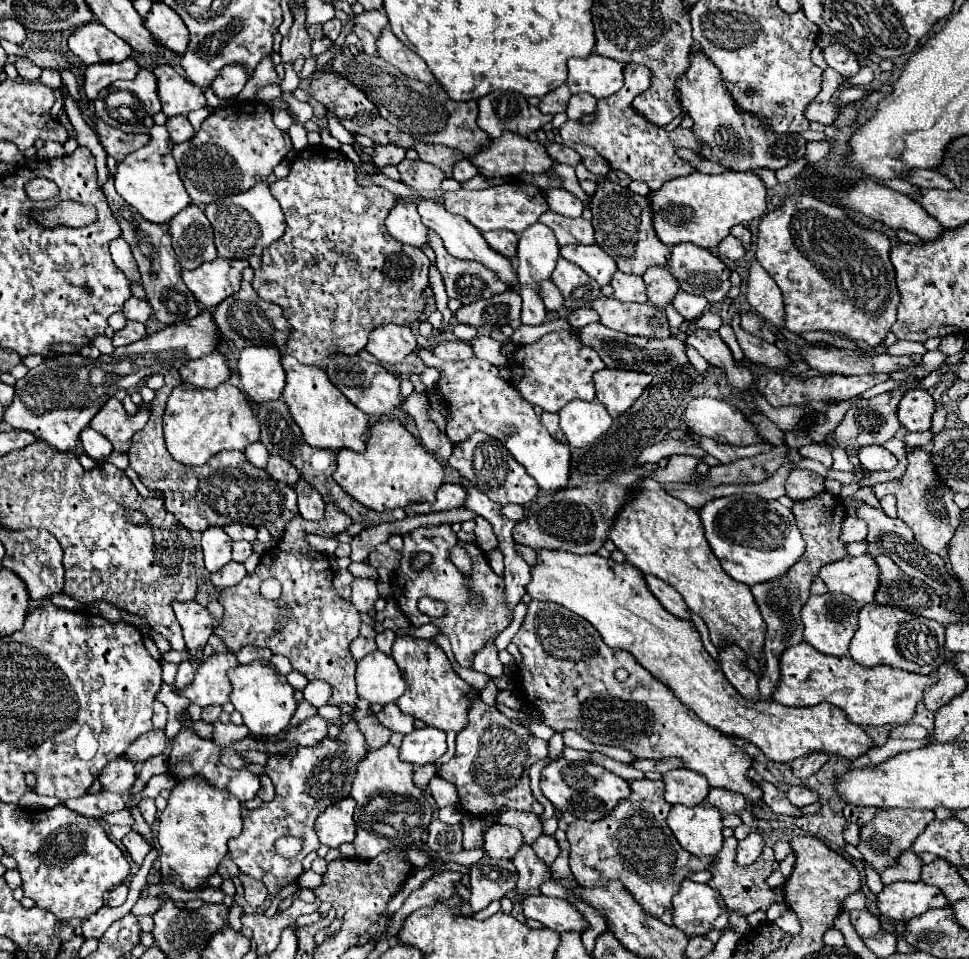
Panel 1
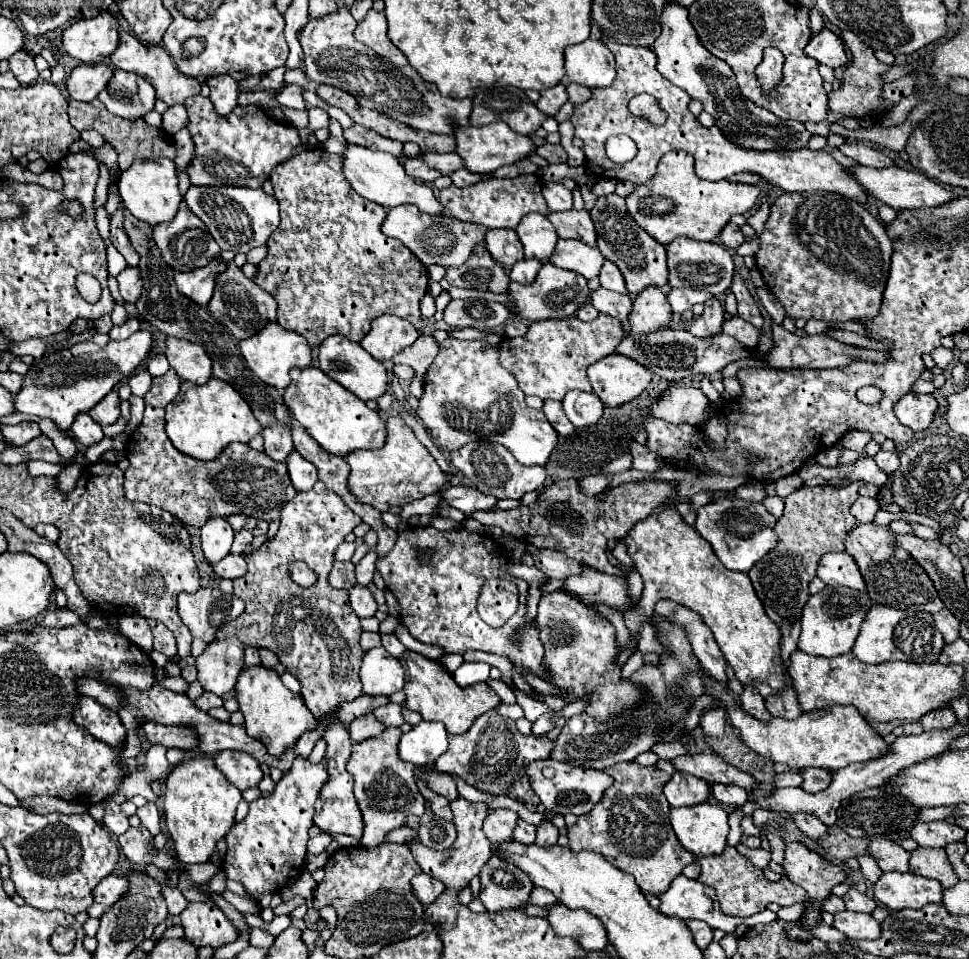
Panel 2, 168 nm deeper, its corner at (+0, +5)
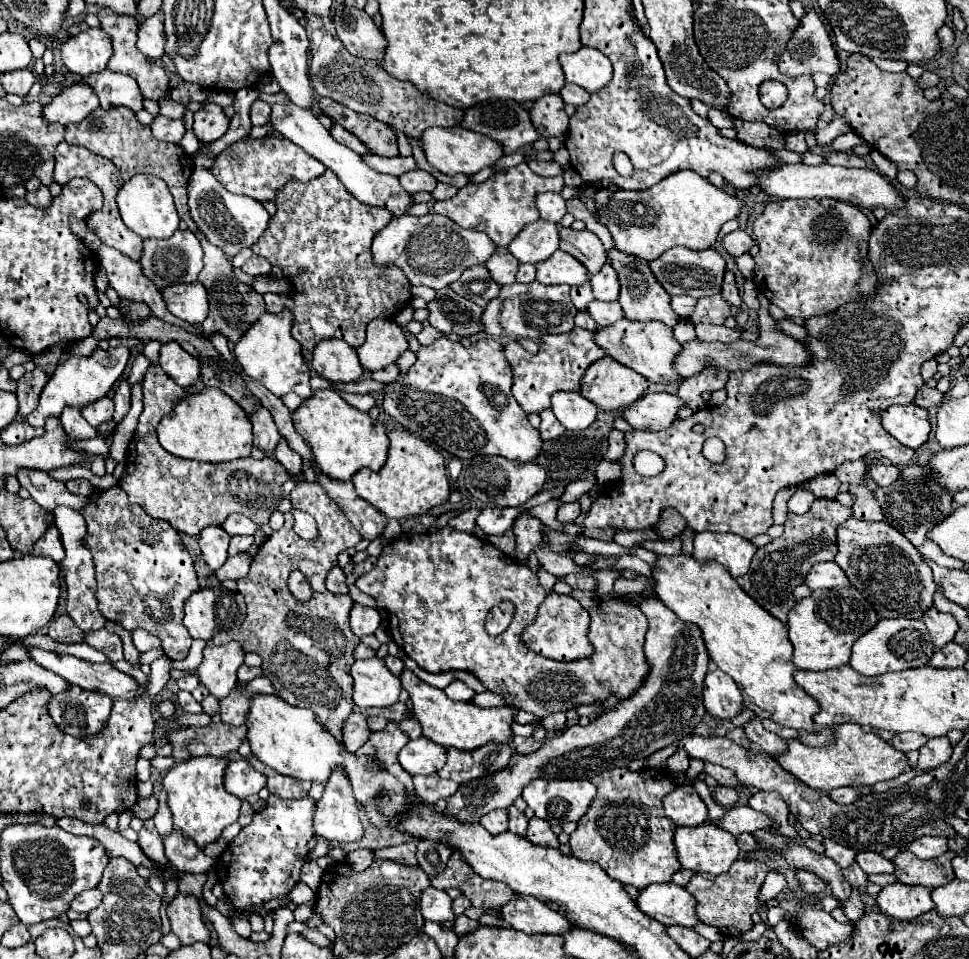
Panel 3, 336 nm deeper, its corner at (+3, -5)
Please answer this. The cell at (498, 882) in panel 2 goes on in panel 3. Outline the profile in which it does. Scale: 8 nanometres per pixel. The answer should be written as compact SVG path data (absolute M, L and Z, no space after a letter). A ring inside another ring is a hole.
M514 896L500 908L500 916L514 930L522 930L526 934L560 934L572 928L562 914L554 912L542 900L532 896Z

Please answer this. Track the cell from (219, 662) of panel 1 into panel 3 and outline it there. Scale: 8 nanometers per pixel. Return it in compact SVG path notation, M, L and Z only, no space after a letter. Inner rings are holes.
M228 642L224 646L208 644L204 648L204 658L196 670L200 684L208 688L208 692L222 700L236 686L236 670L244 662L244 652L238 642Z

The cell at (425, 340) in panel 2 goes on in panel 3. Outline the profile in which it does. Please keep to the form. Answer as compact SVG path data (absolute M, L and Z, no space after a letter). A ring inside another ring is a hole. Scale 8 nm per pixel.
M390 364L390 366L374 372L372 378L380 380L380 382L394 382L398 378L398 374L400 374L400 366L398 364Z

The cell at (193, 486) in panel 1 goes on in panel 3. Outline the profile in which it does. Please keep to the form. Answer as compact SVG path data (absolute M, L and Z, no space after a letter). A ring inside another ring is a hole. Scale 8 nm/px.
M150 366L142 382L144 392L144 412L136 434L128 446L126 454L126 472L120 480L120 486L126 490L128 500L144 508L158 520L166 520L174 530L190 536L198 536L206 526L220 526L228 514L238 512L248 516L258 526L268 524L268 518L274 510L292 512L292 502L288 500L294 490L294 478L274 460L274 458L238 458L222 464L208 464L196 460L182 460L166 452L156 436L156 426L164 414L168 414L184 390L164 374L162 368Z

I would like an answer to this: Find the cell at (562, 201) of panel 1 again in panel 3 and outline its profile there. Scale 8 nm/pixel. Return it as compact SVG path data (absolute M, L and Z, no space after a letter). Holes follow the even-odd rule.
M546 192L546 194L538 194L536 196L536 208L540 212L540 218L550 220L560 224L562 216L566 214L566 202L560 194L556 192Z

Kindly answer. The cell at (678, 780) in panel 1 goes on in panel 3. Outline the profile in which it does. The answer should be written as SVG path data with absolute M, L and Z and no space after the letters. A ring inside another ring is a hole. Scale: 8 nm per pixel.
M688 784L678 786L664 798L664 810L676 826L696 826L708 818L704 800Z

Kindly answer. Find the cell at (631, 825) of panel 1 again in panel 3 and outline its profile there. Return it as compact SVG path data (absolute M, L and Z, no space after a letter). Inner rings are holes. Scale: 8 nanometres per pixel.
M612 768L596 774L590 782L598 788L598 794L570 836L572 856L600 864L610 878L622 884L632 884L638 890L644 890L656 882L672 882L670 878L682 866L676 858L672 842L676 824L666 818L662 808L662 798L676 788L668 774L668 770L652 768L642 768L638 772L630 772L628 768Z

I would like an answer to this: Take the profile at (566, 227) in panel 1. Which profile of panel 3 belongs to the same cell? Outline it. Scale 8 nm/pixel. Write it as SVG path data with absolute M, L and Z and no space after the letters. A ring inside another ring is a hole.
M558 226L558 234L560 234L560 250L572 254L576 260L580 260L586 270L592 274L596 274L606 262L606 250L604 244L600 242L600 238L590 232L590 230L572 230L572 228L564 228Z

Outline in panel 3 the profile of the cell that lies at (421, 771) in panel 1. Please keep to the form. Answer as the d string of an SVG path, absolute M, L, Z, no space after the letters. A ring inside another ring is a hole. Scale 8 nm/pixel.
M452 850L448 858L448 868L444 868L438 876L432 876L430 884L442 890L448 888L460 890L472 902L472 906L480 910L500 908L502 904L510 902L516 896L516 892L510 890L506 884L476 876L472 872L472 866L466 864L466 860L458 856L456 850Z

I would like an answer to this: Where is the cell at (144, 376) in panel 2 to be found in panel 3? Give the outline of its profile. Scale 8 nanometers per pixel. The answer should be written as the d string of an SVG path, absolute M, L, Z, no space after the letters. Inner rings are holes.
M140 354L140 356L134 360L134 364L132 364L132 370L130 370L130 376L128 376L128 384L134 386L134 384L142 382L142 380L144 380L144 372L146 372L148 366L150 366L150 360L146 360L146 358Z

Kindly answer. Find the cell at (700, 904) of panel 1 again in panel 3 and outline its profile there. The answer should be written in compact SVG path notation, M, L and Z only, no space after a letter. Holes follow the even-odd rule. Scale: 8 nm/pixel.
M652 884L648 888L644 888L636 900L638 908L648 914L650 918L670 926L670 924L678 924L678 926L688 926L688 928L694 928L700 920L696 916L696 900L690 896L690 892L678 884Z

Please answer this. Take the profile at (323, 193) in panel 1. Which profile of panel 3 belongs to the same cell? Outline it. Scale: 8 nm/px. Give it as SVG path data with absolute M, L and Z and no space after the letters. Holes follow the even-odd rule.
M326 170L322 176L308 182L290 180L282 190L278 190L274 202L276 214L252 250L254 254L264 256L272 266L280 266L284 276L290 280L294 292L286 296L288 300L282 300L278 294L266 294L264 302L272 314L280 314L284 310L292 312L292 336L302 344L304 350L314 350L318 342L330 338L346 340L352 348L358 348L364 344L364 330L368 322L374 318L392 318L410 304L412 294L404 272L400 272L400 268L392 268L392 264L384 264L384 268L380 268L374 262L370 248L374 234L392 220L388 210L372 208L352 198L332 170Z

